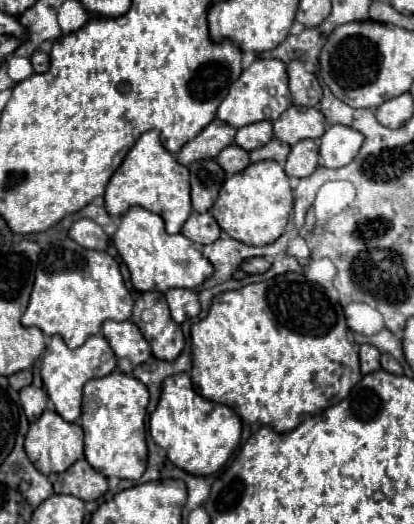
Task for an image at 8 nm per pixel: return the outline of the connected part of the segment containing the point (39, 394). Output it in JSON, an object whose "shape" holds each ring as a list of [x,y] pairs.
{"shape":[[[26,386],[20,390],[20,404],[24,408],[24,414],[30,422],[34,422],[48,406],[48,396],[42,388],[36,388],[36,386]]]}

